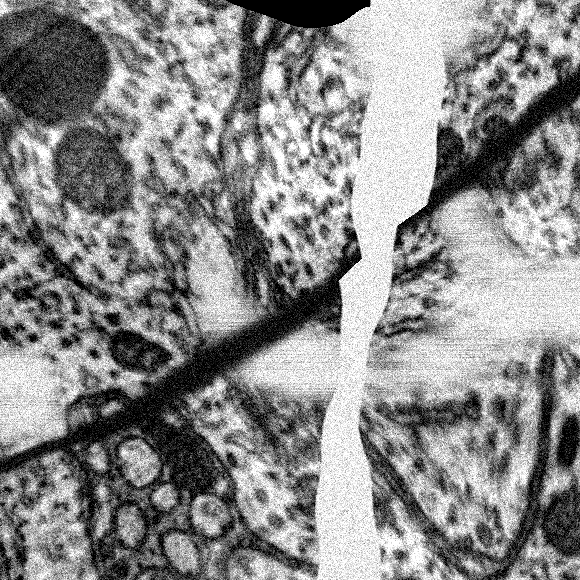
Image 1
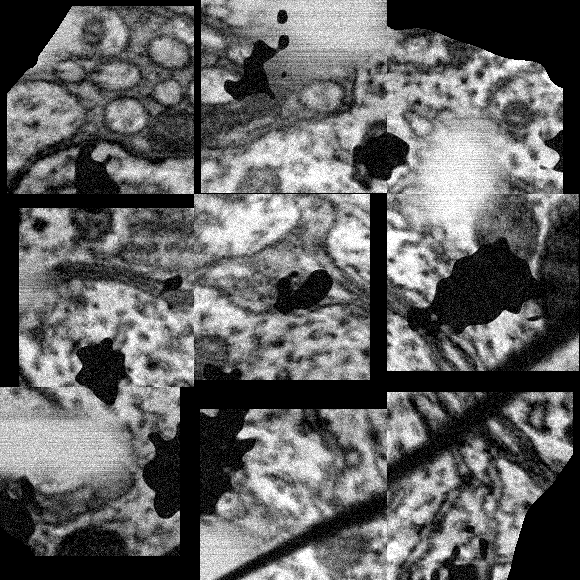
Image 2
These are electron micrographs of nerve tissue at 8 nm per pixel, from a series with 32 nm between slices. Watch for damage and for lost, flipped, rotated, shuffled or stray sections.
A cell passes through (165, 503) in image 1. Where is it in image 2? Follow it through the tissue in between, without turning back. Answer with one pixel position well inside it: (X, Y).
(167, 92)

